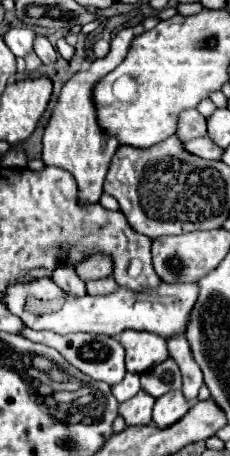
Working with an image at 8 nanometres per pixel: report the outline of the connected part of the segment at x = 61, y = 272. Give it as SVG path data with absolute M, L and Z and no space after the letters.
M72 264L56 266L56 272L52 274L52 278L64 292L70 292L70 294L76 294L76 296L86 294L86 286L80 280L80 276L76 276L76 266L72 266Z

